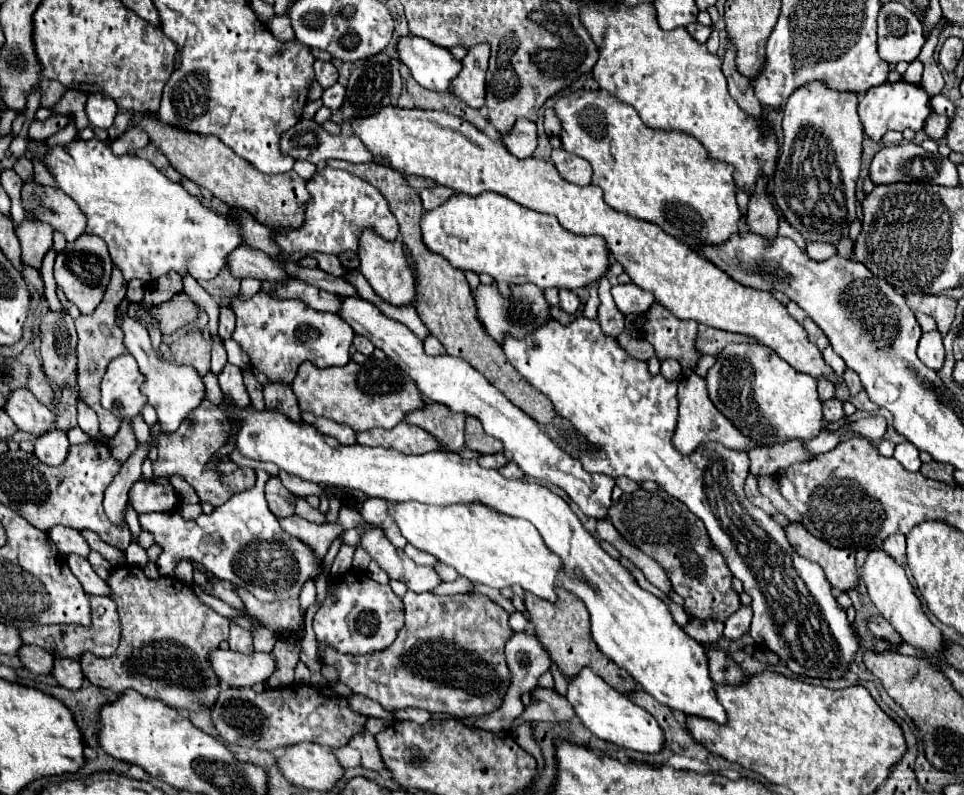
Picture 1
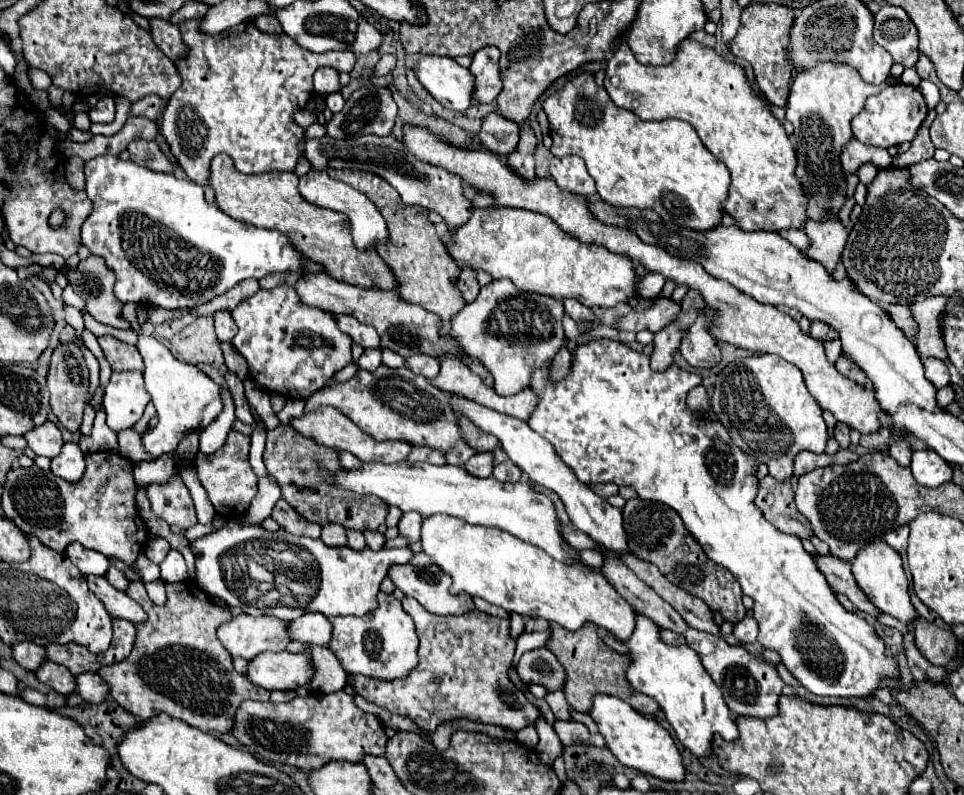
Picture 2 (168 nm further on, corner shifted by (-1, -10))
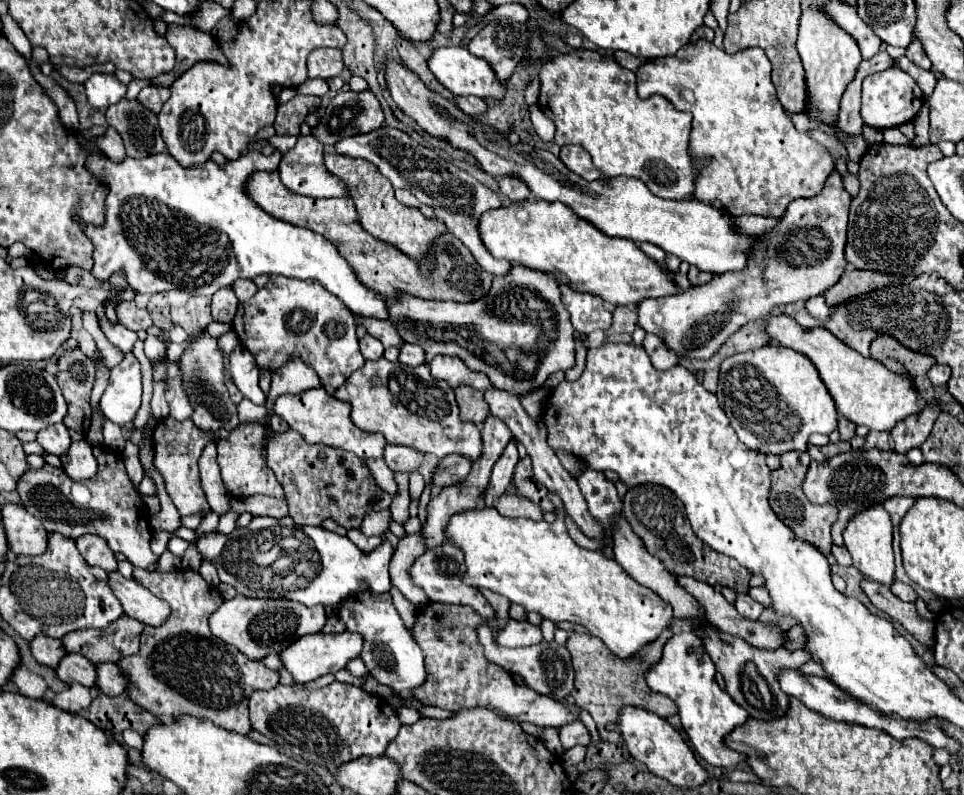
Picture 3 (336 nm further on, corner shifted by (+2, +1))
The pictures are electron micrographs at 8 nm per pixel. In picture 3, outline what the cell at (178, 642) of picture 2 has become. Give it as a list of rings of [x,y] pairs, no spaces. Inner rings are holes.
[[[136,568],[134,580],[142,582],[154,596],[166,600],[172,608],[170,618],[158,626],[146,626],[142,632],[140,650],[118,662],[122,672],[130,674],[130,698],[162,718],[164,722],[180,716],[196,716],[212,720],[224,730],[248,734],[252,730],[248,716],[248,698],[254,690],[274,688],[280,682],[280,672],[266,668],[262,662],[252,662],[238,652],[238,648],[212,636],[208,618],[222,606],[220,592],[210,586],[194,570],[174,572],[146,572]]]

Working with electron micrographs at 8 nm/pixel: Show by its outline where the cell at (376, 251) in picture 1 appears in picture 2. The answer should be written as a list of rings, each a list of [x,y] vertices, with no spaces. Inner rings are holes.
[[[309,171],[305,177],[299,179],[299,191],[303,195],[303,199],[307,199],[313,205],[319,207],[327,207],[333,211],[339,211],[343,215],[347,215],[349,223],[351,223],[351,235],[353,235],[353,243],[359,251],[367,251],[369,247],[377,247],[381,243],[385,243],[389,239],[389,231],[387,231],[387,223],[383,219],[383,215],[377,211],[377,207],[357,189],[349,187],[347,183],[335,181],[327,175],[327,171]]]

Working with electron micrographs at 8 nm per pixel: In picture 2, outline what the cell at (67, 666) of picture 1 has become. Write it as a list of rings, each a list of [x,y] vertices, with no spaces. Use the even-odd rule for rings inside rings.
[[[97,673],[77,675],[75,685],[77,685],[75,693],[81,695],[87,703],[101,703],[109,693],[109,687],[105,687],[105,681]]]

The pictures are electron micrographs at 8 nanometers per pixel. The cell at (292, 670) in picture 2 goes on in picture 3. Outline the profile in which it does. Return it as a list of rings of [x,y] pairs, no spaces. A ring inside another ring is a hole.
[[[318,632],[318,634],[302,636],[302,640],[296,640],[294,644],[290,644],[290,648],[280,652],[280,658],[282,658],[286,670],[290,670],[294,674],[294,680],[298,684],[304,684],[304,682],[312,682],[320,676],[336,674],[338,670],[344,670],[352,658],[360,656],[362,644],[364,644],[364,638],[356,632],[340,632],[340,634]]]

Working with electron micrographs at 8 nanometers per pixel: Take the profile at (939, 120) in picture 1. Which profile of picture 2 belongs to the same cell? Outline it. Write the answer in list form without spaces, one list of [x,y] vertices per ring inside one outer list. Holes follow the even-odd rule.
[[[929,111],[927,117],[925,117],[925,123],[921,125],[921,131],[911,141],[911,149],[907,153],[901,153],[901,155],[895,155],[893,157],[893,165],[895,167],[909,165],[909,163],[917,163],[917,161],[923,161],[923,159],[933,157],[935,145],[931,143],[931,137],[929,137],[929,127],[931,127],[933,119],[935,119],[935,111]]]

